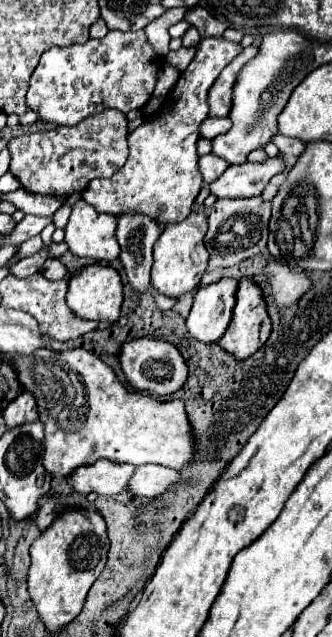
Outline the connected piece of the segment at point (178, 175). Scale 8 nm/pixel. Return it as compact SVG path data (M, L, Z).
M225 37L201 39L193 61L179 75L179 81L167 95L167 103L129 135L127 163L109 179L93 179L81 197L97 211L105 211L115 217L135 211L153 217L163 225L183 221L191 213L191 205L195 203L203 185L197 165L197 141L201 139L199 125L209 115L207 93L221 69L225 69L225 65L229 65L229 61L233 61L241 49L241 43L227 41Z

